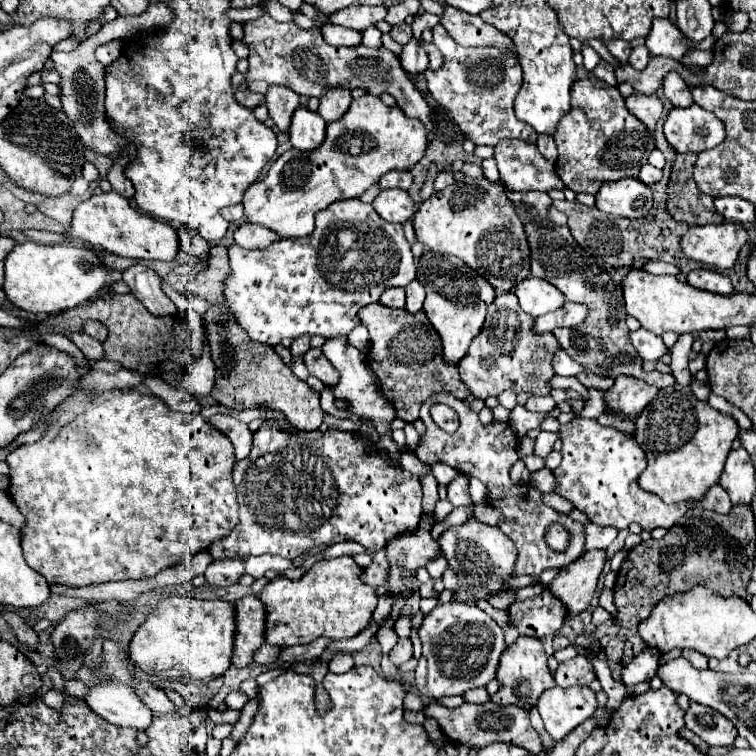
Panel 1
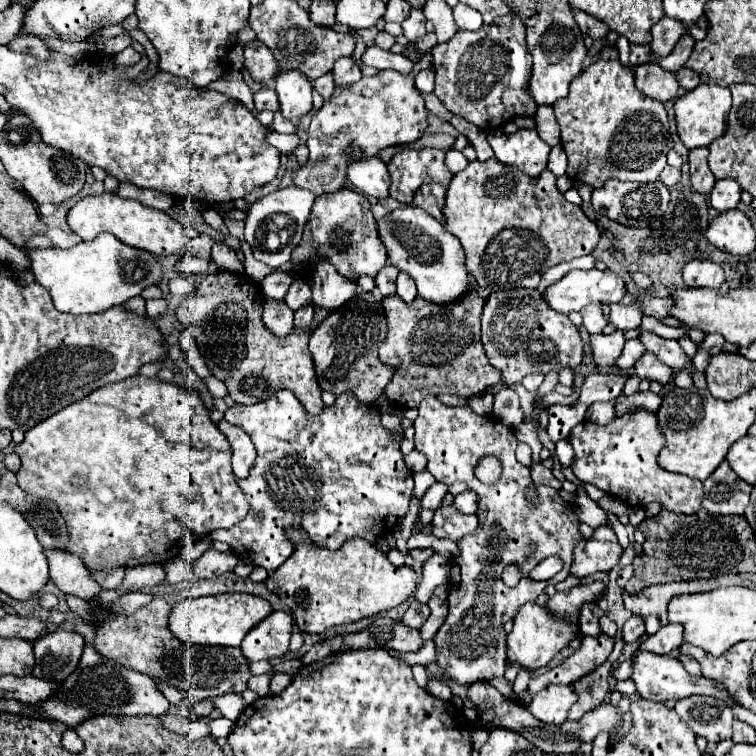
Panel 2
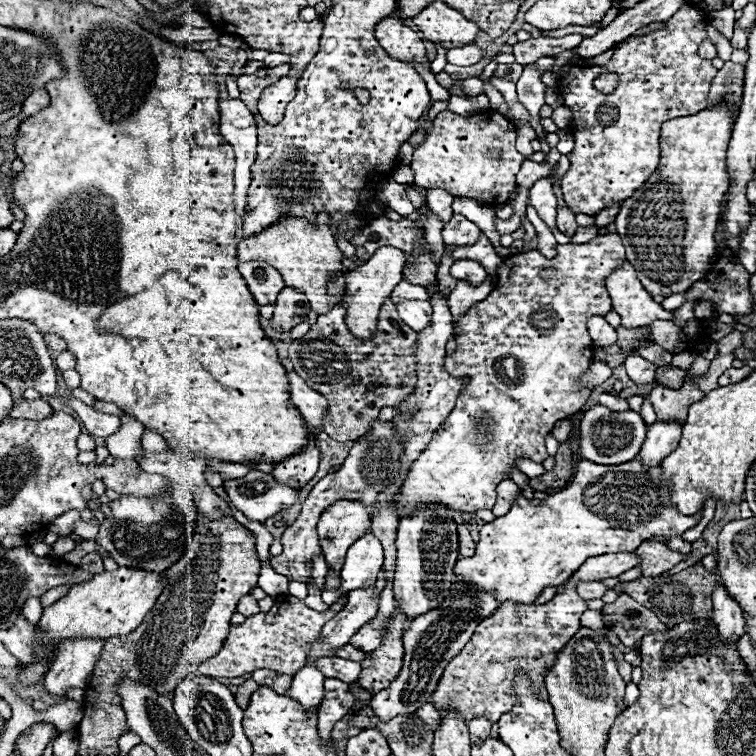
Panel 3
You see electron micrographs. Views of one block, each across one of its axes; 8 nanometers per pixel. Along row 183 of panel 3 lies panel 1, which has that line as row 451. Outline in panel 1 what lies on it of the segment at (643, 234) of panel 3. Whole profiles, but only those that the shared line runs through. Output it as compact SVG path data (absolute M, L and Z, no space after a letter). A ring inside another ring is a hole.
M672 384L668 388L658 390L656 398L636 418L634 438L638 440L638 444L642 444L642 450L648 456L648 466L640 476L640 486L648 492L658 494L666 504L682 502L682 500L690 500L690 498L700 500L704 496L704 492L708 492L708 488L718 482L724 462L726 462L726 456L728 456L738 432L740 432L738 422L730 414L710 408L708 402L698 400L690 392L688 386Z

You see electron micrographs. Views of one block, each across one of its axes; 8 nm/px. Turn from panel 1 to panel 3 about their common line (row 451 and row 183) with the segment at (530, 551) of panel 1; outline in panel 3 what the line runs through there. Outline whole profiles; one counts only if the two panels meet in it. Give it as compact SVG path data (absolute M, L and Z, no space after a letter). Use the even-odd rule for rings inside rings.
M450 110L440 112L424 138L414 150L410 168L414 172L414 184L422 188L442 188L452 196L472 198L492 206L502 206L516 190L516 174L524 156L516 150L516 126L498 112L482 112L474 116L460 116ZM490 150L498 150L500 156L492 158Z

